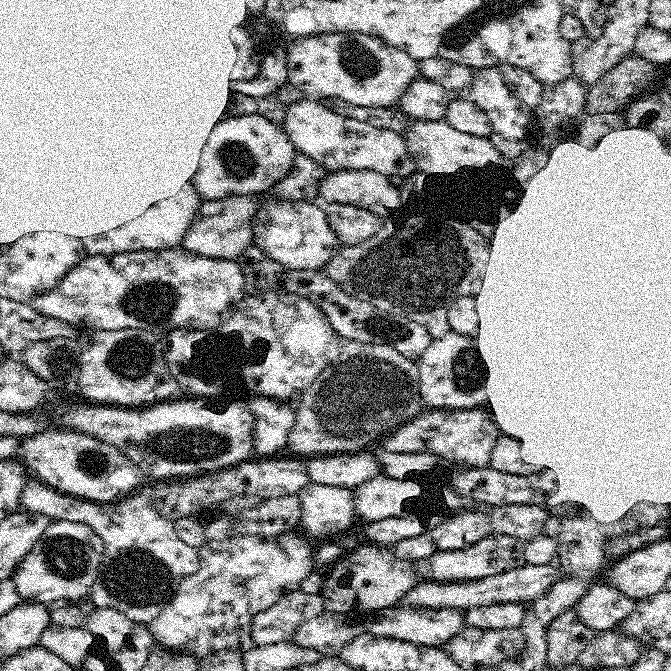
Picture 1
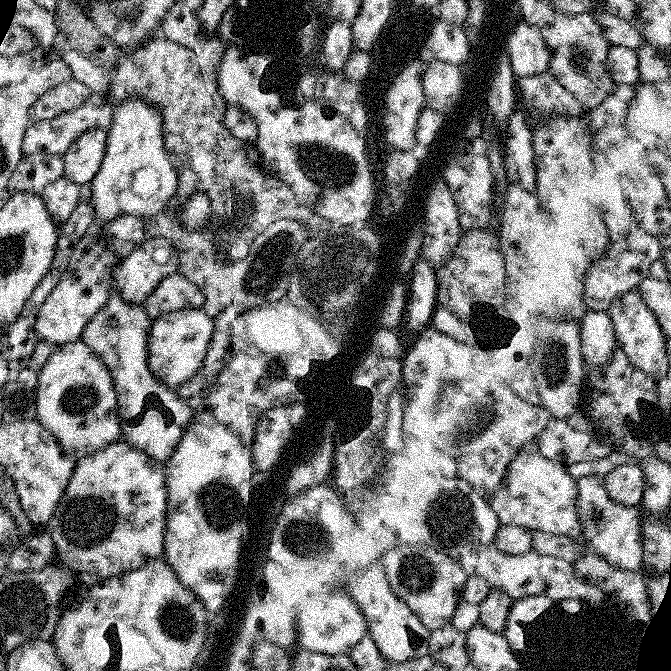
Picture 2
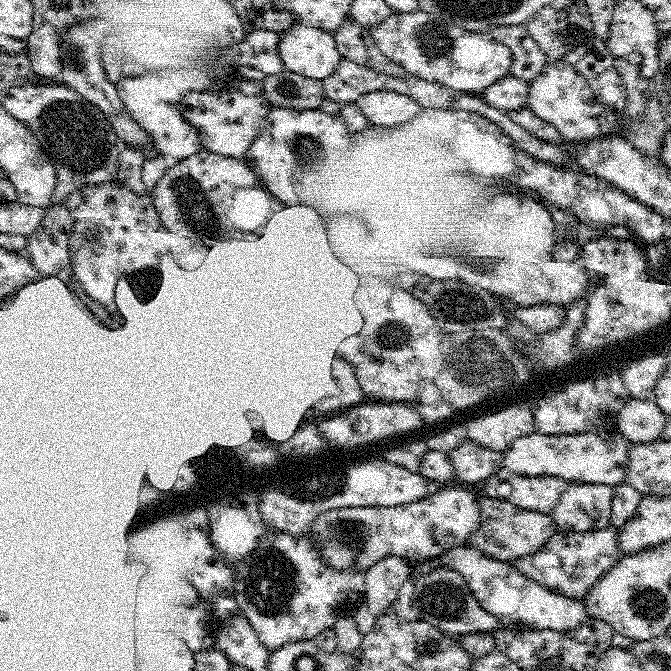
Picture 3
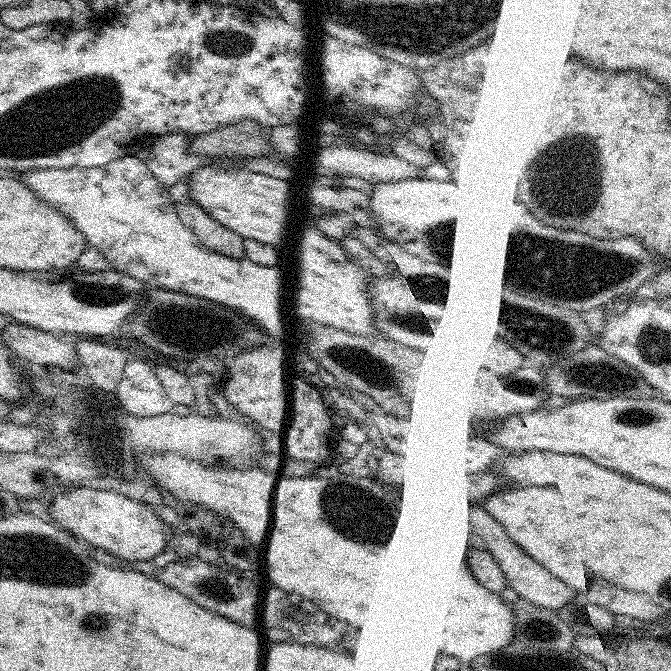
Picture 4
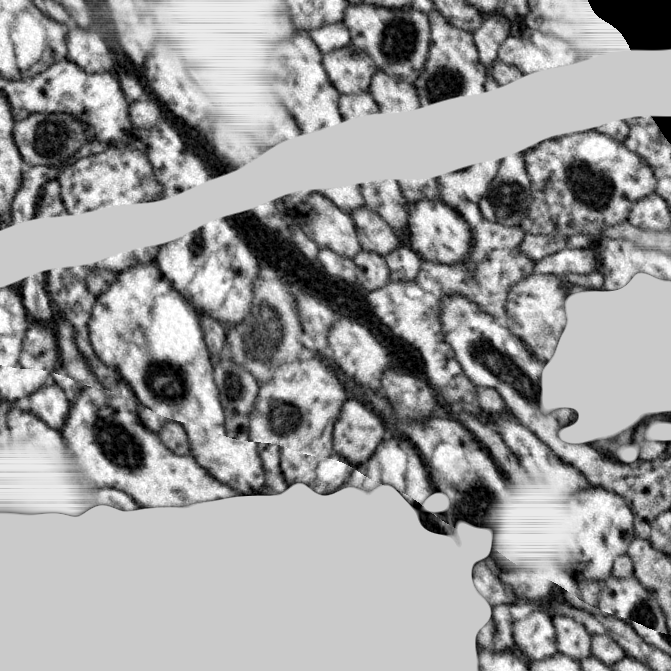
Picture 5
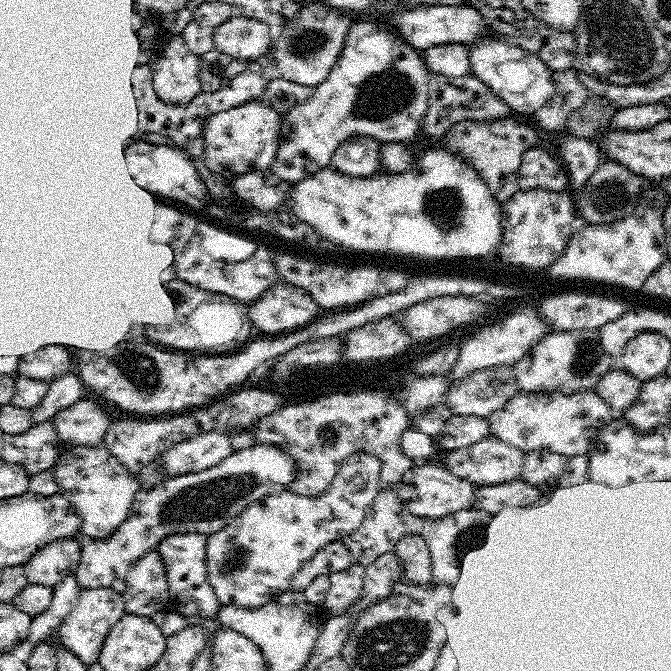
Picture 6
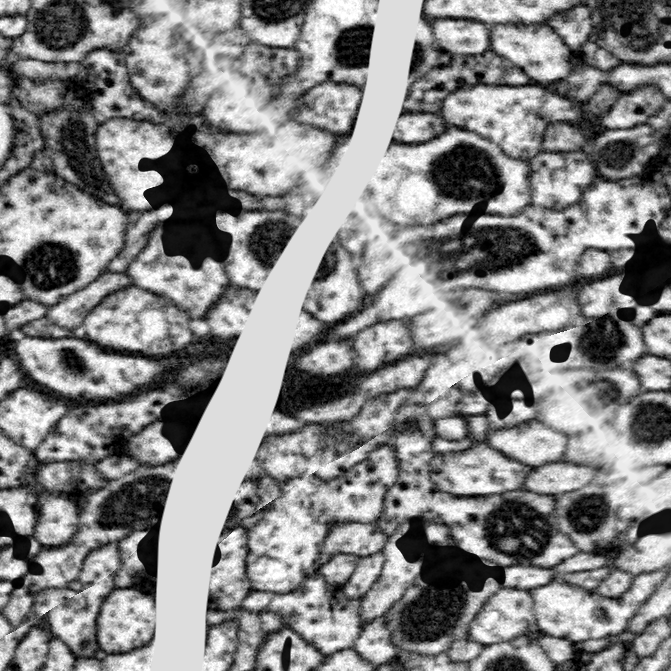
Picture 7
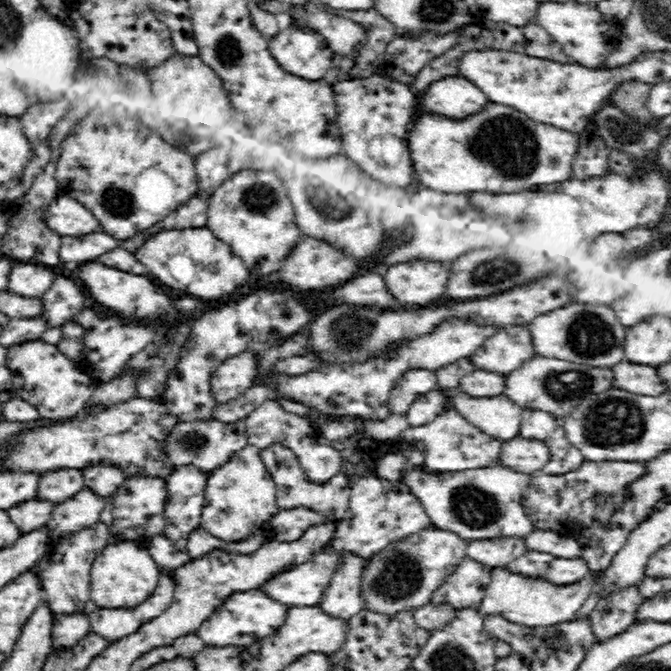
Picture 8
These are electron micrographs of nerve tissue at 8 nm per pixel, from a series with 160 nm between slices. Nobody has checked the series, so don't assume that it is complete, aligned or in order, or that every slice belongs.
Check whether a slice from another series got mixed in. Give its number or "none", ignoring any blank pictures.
4

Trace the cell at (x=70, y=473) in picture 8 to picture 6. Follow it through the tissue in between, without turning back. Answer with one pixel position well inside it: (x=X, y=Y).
(x=58, y=561)

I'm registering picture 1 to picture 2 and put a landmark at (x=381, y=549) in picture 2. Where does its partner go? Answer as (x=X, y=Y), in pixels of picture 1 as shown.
(x=91, y=525)

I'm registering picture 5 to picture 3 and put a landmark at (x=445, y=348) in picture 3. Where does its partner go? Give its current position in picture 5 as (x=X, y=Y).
(x=277, y=370)

